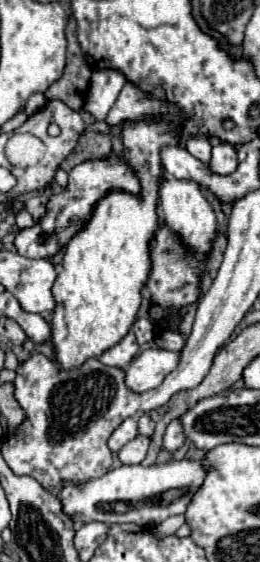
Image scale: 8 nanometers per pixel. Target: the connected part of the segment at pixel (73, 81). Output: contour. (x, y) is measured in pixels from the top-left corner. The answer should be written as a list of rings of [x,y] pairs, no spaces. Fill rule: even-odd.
[[[72,16],[68,18],[66,38],[68,38],[68,60],[66,60],[62,80],[56,80],[44,92],[44,96],[48,100],[58,98],[58,100],[66,102],[72,110],[80,110],[84,104],[84,96],[88,92],[88,86],[90,86],[92,72],[84,60],[84,54],[80,50],[78,40],[76,40],[76,20]]]

